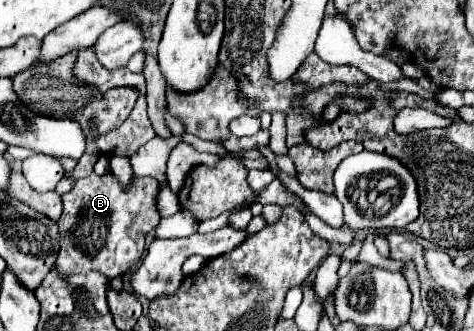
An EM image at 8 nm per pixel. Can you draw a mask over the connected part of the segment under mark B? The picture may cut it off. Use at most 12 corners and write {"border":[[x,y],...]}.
{"border":[[113,173],[63,195],[57,273],[135,269],[157,181]]}

